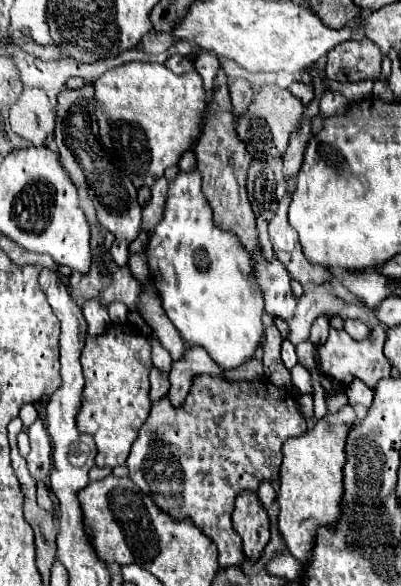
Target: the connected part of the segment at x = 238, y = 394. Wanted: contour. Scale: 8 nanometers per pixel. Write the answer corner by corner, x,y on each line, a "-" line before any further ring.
201,375
193,381
185,407
173,409
169,399
153,403
153,409
133,443
133,451
127,459
131,481
149,497
155,505
173,517
175,521
191,519
207,537
211,537
219,549
219,565
233,567
243,561
241,537
233,529
231,513
235,509
235,497
239,491
257,491
263,481
271,481
277,487
279,467
283,461
281,445
289,437
303,435
307,431
305,417
301,415
293,395
269,381
225,381
217,377

